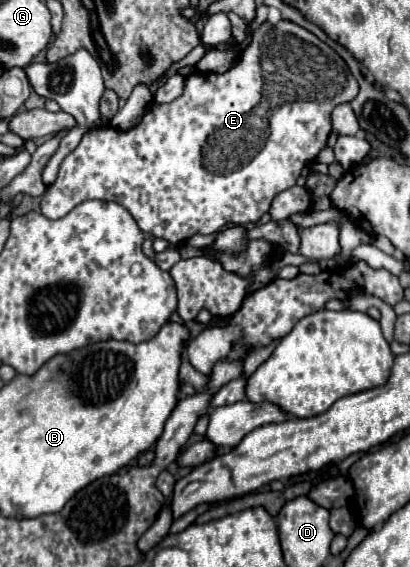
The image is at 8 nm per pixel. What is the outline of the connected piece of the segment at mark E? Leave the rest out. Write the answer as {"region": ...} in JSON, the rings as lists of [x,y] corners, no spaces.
{"region":[[[281,19],[275,25],[265,21],[259,29],[253,31],[251,43],[239,55],[237,63],[229,71],[217,73],[217,75],[215,73],[191,73],[185,79],[181,97],[177,97],[175,101],[165,103],[165,105],[151,105],[149,111],[145,113],[145,117],[141,119],[141,123],[137,127],[129,129],[129,131],[119,131],[119,129],[113,129],[113,127],[101,127],[101,129],[89,131],[83,137],[83,141],[79,143],[79,147],[63,159],[59,175],[57,175],[57,181],[51,187],[47,187],[47,191],[43,195],[41,213],[45,217],[49,217],[49,219],[59,219],[59,217],[65,217],[79,203],[89,201],[89,199],[115,201],[115,203],[123,205],[133,215],[133,219],[137,221],[141,231],[151,233],[153,237],[167,239],[171,245],[177,245],[179,241],[189,239],[195,233],[213,235],[221,227],[225,227],[227,223],[239,223],[239,225],[255,223],[261,215],[265,215],[269,211],[273,197],[277,193],[281,193],[283,189],[293,187],[295,179],[301,173],[301,169],[305,165],[309,165],[311,161],[315,161],[317,153],[327,145],[327,137],[331,133],[331,111],[333,111],[333,107],[337,107],[339,103],[351,101],[357,93],[359,93],[359,85],[357,85],[355,77],[351,75],[351,71],[345,65],[345,61],[329,45],[325,45],[321,39],[317,39],[313,33],[309,33],[307,29],[299,27],[293,21]]]}

